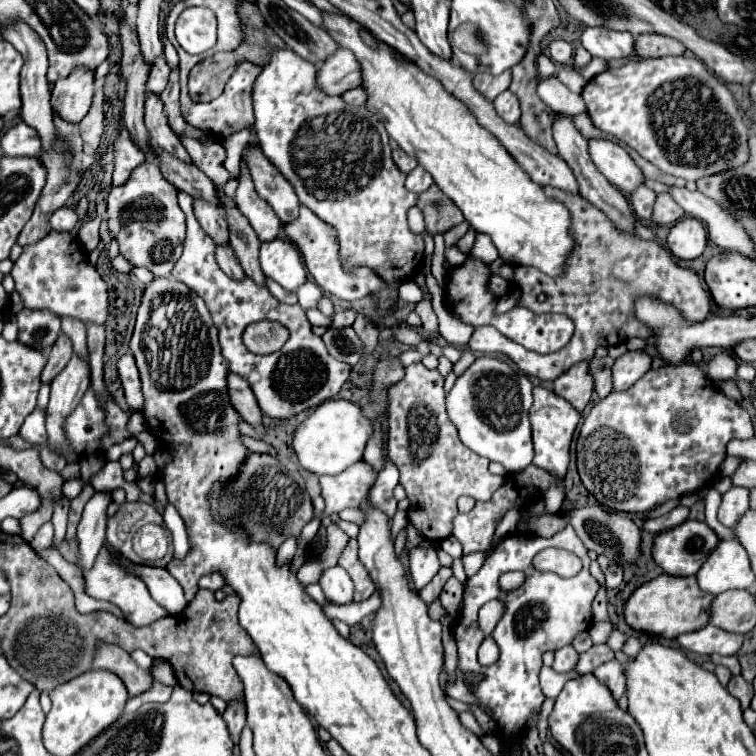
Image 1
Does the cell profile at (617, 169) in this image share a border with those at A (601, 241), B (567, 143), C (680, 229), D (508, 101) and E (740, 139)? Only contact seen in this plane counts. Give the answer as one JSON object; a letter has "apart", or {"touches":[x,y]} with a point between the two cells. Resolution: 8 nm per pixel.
{"A":"apart","B":{"touches":[602,173]},"C":"apart","D":"apart","E":{"touches":[621,143]}}

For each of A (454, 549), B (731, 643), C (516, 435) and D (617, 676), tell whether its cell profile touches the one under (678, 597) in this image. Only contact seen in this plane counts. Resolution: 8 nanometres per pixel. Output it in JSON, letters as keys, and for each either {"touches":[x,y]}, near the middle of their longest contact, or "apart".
{"A":"apart","B":{"touches":[691,631]},"C":"apart","D":"apart"}

